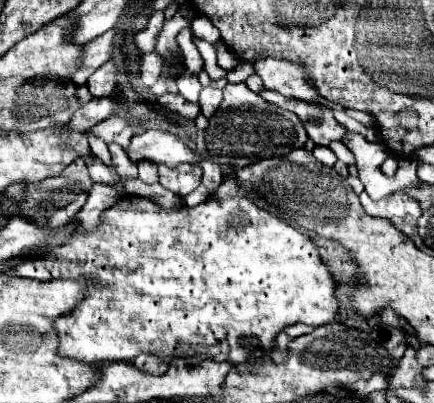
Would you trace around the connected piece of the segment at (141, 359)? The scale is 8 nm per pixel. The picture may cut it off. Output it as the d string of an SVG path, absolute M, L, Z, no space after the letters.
M141 353L139 357L135 357L135 359L133 359L133 365L139 367L139 369L143 369L143 371L151 371L153 375L161 375L161 373L165 373L167 367L169 367L167 363L163 363L163 359L153 357L153 355L149 355L149 353Z

